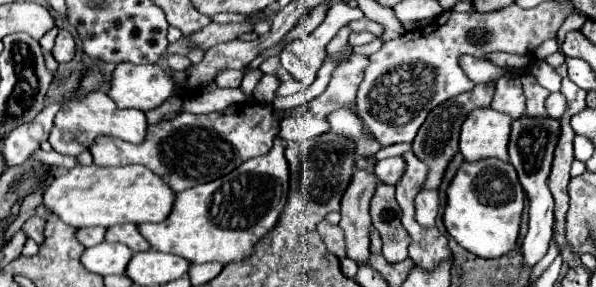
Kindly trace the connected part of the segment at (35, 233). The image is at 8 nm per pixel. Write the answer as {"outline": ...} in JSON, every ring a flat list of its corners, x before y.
{"outline":[[33,216,33,218,25,220,25,224,23,224,21,230,23,230,29,238,33,238,37,244,41,244,41,242,43,242,43,228,45,228,45,218]]}

